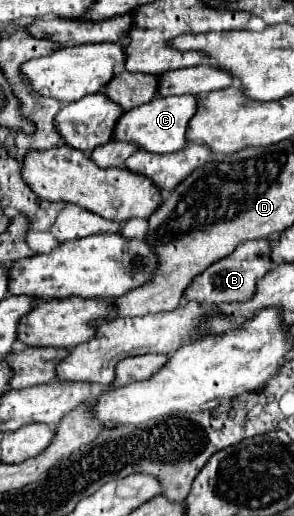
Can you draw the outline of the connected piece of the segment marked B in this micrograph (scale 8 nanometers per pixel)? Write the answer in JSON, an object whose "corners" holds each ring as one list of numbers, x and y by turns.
{"corners":[[259,239,259,241,247,241,241,243,231,255,215,261,211,267,207,267,185,291,185,299,195,299,201,303,217,305,217,303,243,303,253,299,257,291,257,281,263,279,271,269,273,269,273,259,271,259,271,241,269,239]]}

